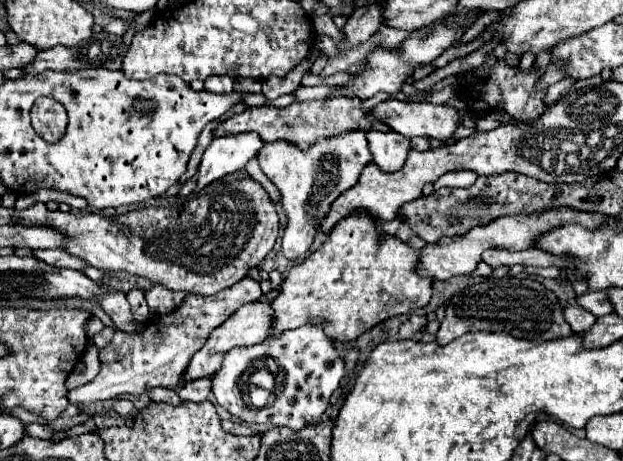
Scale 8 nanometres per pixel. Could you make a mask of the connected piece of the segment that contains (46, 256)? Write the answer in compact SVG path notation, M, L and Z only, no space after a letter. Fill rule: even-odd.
M37 248L37 250L31 252L31 256L49 264L49 266L57 266L57 268L77 268L77 270L81 270L85 266L85 262L81 262L81 258L73 258L71 254L65 254L65 250Z

